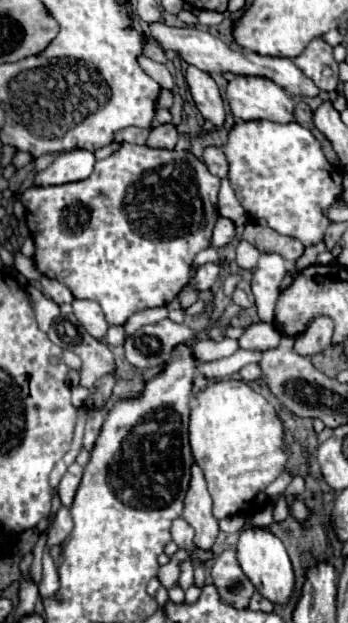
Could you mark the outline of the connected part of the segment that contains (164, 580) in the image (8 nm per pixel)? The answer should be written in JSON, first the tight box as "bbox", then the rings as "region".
{"bbox":[159,550,189,588],"region":[[[177,550],[177,554],[171,558],[171,562],[165,564],[165,566],[161,566],[161,570],[159,570],[159,580],[161,580],[161,584],[163,584],[165,588],[171,588],[173,584],[177,584],[179,564],[181,564],[183,560],[187,560],[187,558],[189,558],[189,554],[185,554],[185,550]]]}

